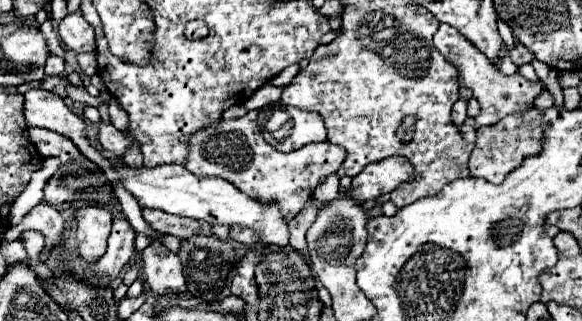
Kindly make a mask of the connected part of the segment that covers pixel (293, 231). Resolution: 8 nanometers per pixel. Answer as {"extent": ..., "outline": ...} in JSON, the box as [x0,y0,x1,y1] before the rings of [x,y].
{"extent":[288,197,321,260],"outline":[[[311,197],[305,206],[305,210],[303,210],[295,220],[291,220],[288,224],[289,244],[291,244],[293,250],[303,252],[303,254],[305,254],[305,260],[309,260],[309,258],[307,258],[305,232],[307,232],[307,228],[315,222],[315,216],[317,216],[319,206],[321,206],[321,202],[317,202],[315,198]]]}

